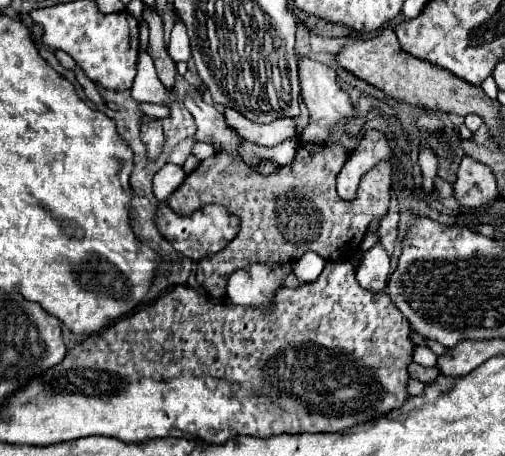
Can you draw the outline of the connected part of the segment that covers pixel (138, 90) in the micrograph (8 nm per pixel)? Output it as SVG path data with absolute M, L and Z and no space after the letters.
M139 52L137 60L137 76L131 88L131 96L137 102L155 102L163 106L177 104L177 94L173 88L165 88L155 72L155 66L151 62L151 56L147 52Z

